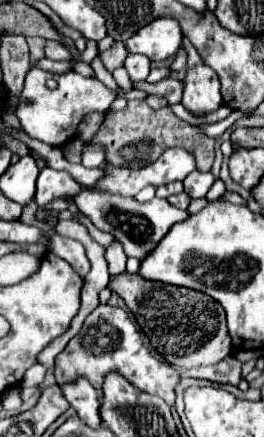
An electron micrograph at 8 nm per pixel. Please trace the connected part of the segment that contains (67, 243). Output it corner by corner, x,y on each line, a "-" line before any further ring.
51,236
49,240
51,240
49,252
53,252
55,256
67,260
67,262
73,266
73,270
75,270
81,278
85,278
87,272
91,270
91,264
89,264
89,258
85,256
83,244
79,244
79,242
73,240
73,238
63,238
63,236

